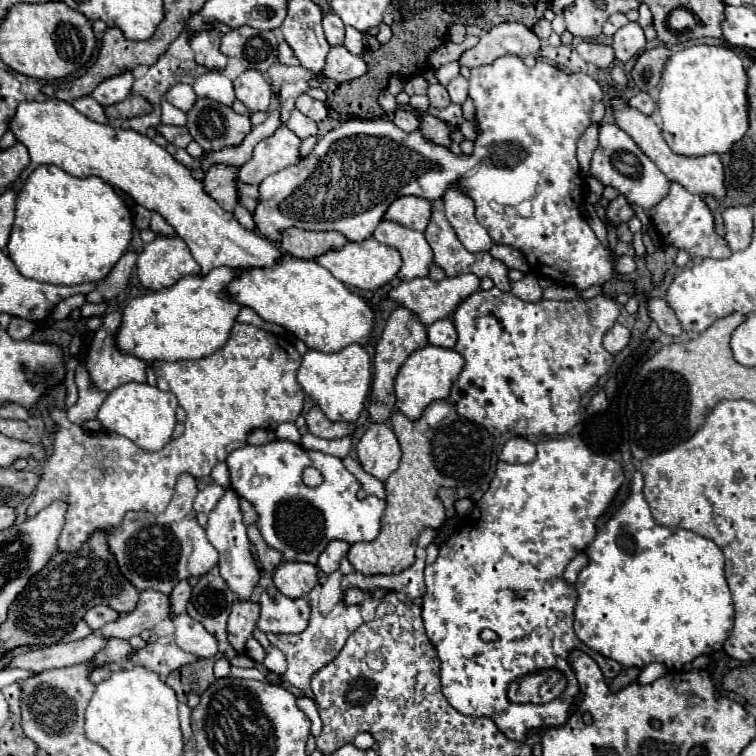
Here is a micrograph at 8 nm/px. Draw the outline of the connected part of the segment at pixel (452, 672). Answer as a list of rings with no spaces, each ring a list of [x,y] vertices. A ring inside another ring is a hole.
[[[551,438],[537,444],[537,458],[531,464],[499,462],[489,490],[471,510],[471,520],[459,534],[453,534],[441,548],[433,564],[425,568],[427,590],[423,594],[423,626],[427,638],[435,646],[441,660],[443,696],[461,714],[487,716],[511,740],[523,740],[533,728],[561,726],[569,718],[571,702],[577,696],[577,678],[567,664],[571,650],[583,650],[603,670],[607,680],[621,672],[621,664],[601,656],[585,646],[573,632],[573,610],[577,590],[563,580],[565,566],[583,552],[597,534],[597,520],[611,506],[617,490],[625,480],[619,462],[605,454],[593,454],[579,438]],[[491,628],[499,634],[497,642],[483,642],[481,630]],[[555,668],[565,674],[567,690],[549,704],[513,704],[507,698],[507,688],[513,680]]]

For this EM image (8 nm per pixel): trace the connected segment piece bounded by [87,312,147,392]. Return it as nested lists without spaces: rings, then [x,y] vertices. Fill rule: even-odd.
[[[111,312],[103,318],[103,326],[93,334],[91,338],[91,348],[89,348],[89,356],[87,356],[87,370],[89,370],[89,376],[93,380],[93,384],[99,388],[99,390],[105,390],[105,392],[111,392],[127,382],[147,382],[147,362],[137,358],[137,356],[131,356],[131,354],[123,354],[117,350],[117,344],[115,344],[115,336],[117,336],[117,330],[121,328],[121,314],[119,312]]]

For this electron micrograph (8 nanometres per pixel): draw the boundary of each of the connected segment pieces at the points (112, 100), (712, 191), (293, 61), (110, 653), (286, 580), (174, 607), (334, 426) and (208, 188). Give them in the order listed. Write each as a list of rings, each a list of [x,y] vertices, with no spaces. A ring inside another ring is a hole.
[[[121,74],[115,78],[109,78],[105,82],[101,82],[95,90],[93,90],[93,98],[101,104],[101,106],[111,106],[117,102],[123,102],[129,94],[131,94],[131,86],[133,86],[133,74]]]
[[[611,88],[611,94],[613,94],[611,106],[615,110],[615,122],[617,122],[617,126],[621,130],[625,130],[635,140],[635,144],[653,160],[653,164],[671,182],[681,184],[683,188],[687,188],[691,194],[697,194],[697,196],[715,196],[717,200],[725,198],[725,194],[727,194],[727,190],[725,190],[725,170],[723,170],[723,164],[721,164],[721,156],[719,154],[707,154],[707,156],[699,156],[699,158],[687,158],[687,156],[673,154],[671,148],[667,146],[667,142],[663,140],[663,134],[661,134],[659,126],[655,124],[655,120],[651,116],[645,116],[639,110],[629,108],[627,102],[623,102],[617,96],[617,90],[615,88]]]
[[[281,42],[281,44],[279,44],[277,58],[279,58],[279,62],[281,62],[281,64],[285,64],[285,66],[297,66],[297,64],[299,64],[299,60],[297,60],[295,52],[291,50],[291,46],[289,46],[287,42]]]
[[[111,638],[111,642],[107,642],[107,650],[101,650],[95,658],[93,664],[101,666],[105,662],[121,662],[131,654],[131,644],[127,640],[119,640],[119,638]]]
[[[281,562],[275,570],[275,586],[287,598],[303,598],[317,584],[317,566],[303,562]]]
[[[187,580],[179,582],[179,584],[173,588],[173,592],[171,592],[171,596],[169,596],[169,600],[171,600],[171,616],[179,616],[179,614],[185,612],[185,606],[187,606],[189,596],[191,596],[191,586],[189,586]]]
[[[313,406],[307,414],[307,428],[311,434],[319,436],[319,438],[343,438],[355,432],[355,424],[349,422],[331,422],[319,406]]]
[[[211,166],[205,174],[203,180],[203,190],[225,210],[233,212],[237,204],[237,194],[235,194],[235,178],[237,178],[237,168],[235,166]]]

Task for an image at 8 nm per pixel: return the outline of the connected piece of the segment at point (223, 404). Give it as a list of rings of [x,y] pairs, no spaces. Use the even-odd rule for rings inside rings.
[[[235,324],[229,342],[207,358],[151,362],[157,388],[173,392],[187,412],[183,436],[171,440],[159,452],[145,452],[119,434],[87,434],[69,422],[61,410],[51,410],[59,430],[55,448],[43,464],[41,482],[27,508],[27,518],[37,516],[55,500],[67,502],[69,508],[57,550],[77,552],[95,530],[107,532],[119,526],[129,510],[163,514],[183,472],[193,478],[209,476],[217,462],[247,444],[251,430],[275,430],[283,422],[297,420],[305,402],[305,392],[297,382],[299,366],[301,354],[293,344],[253,324]]]

